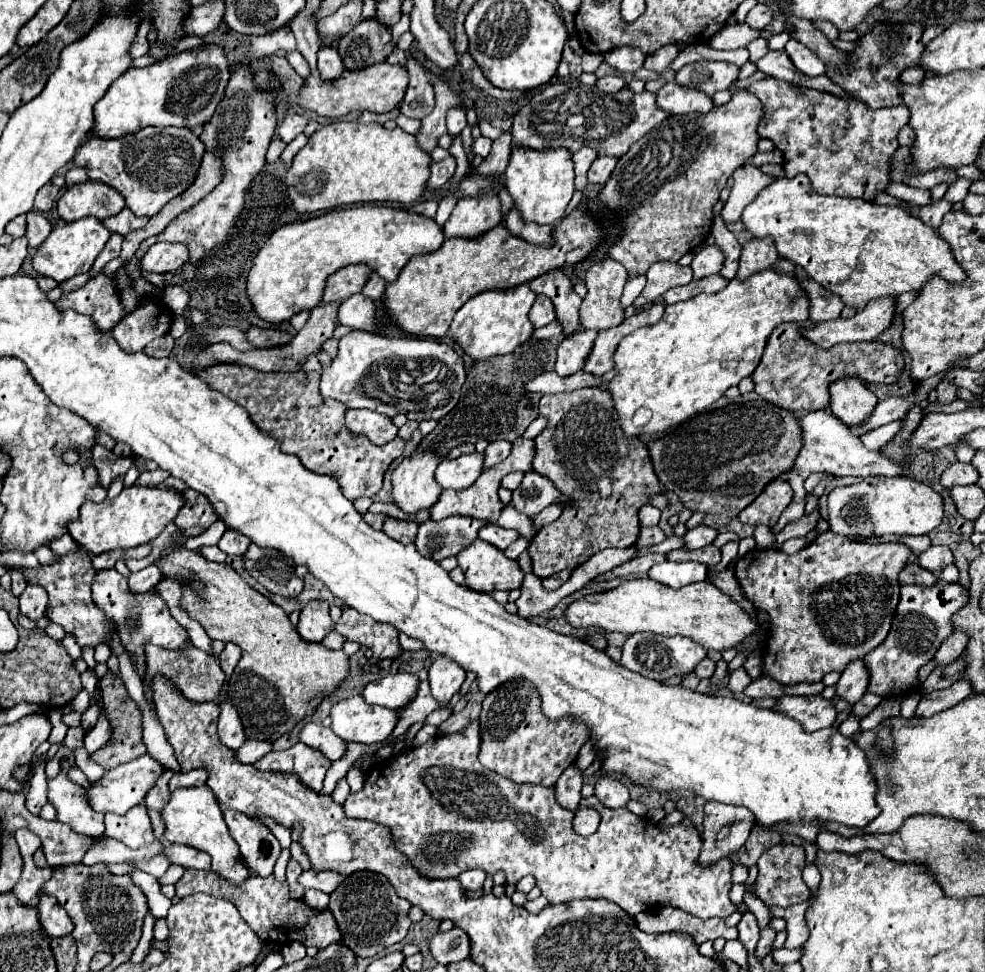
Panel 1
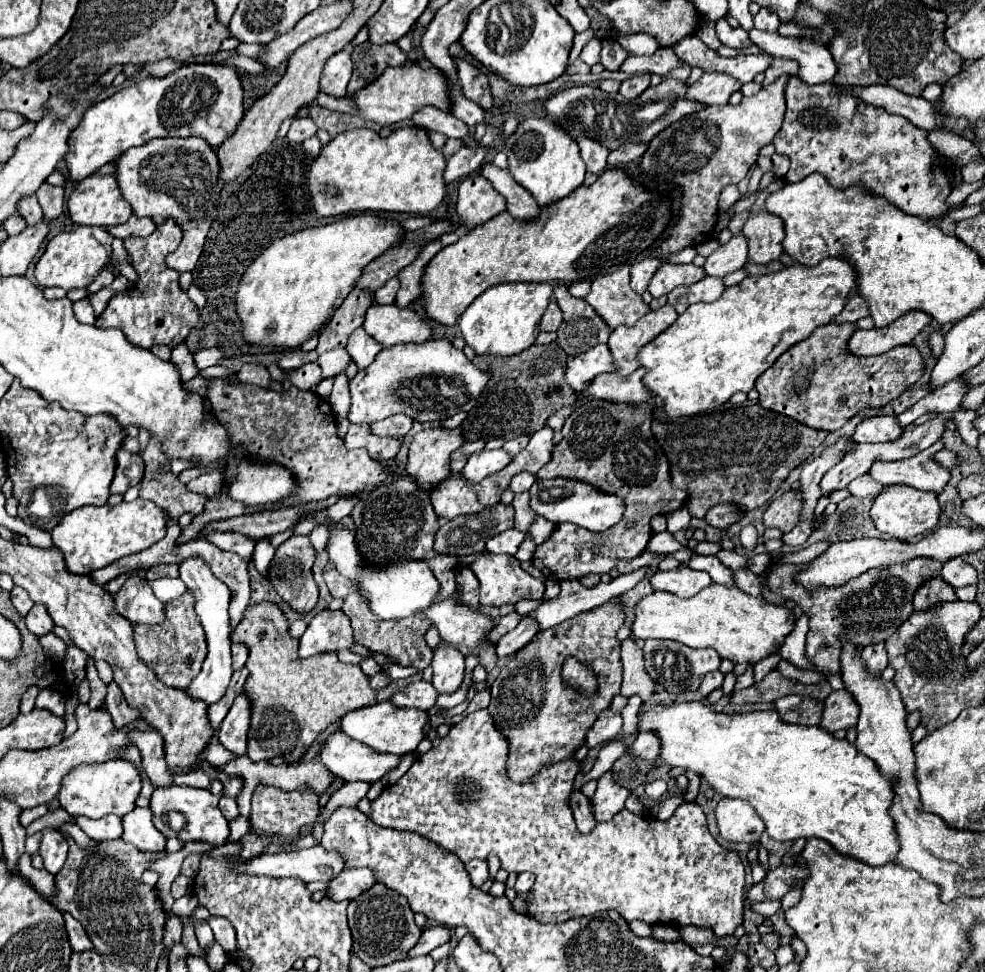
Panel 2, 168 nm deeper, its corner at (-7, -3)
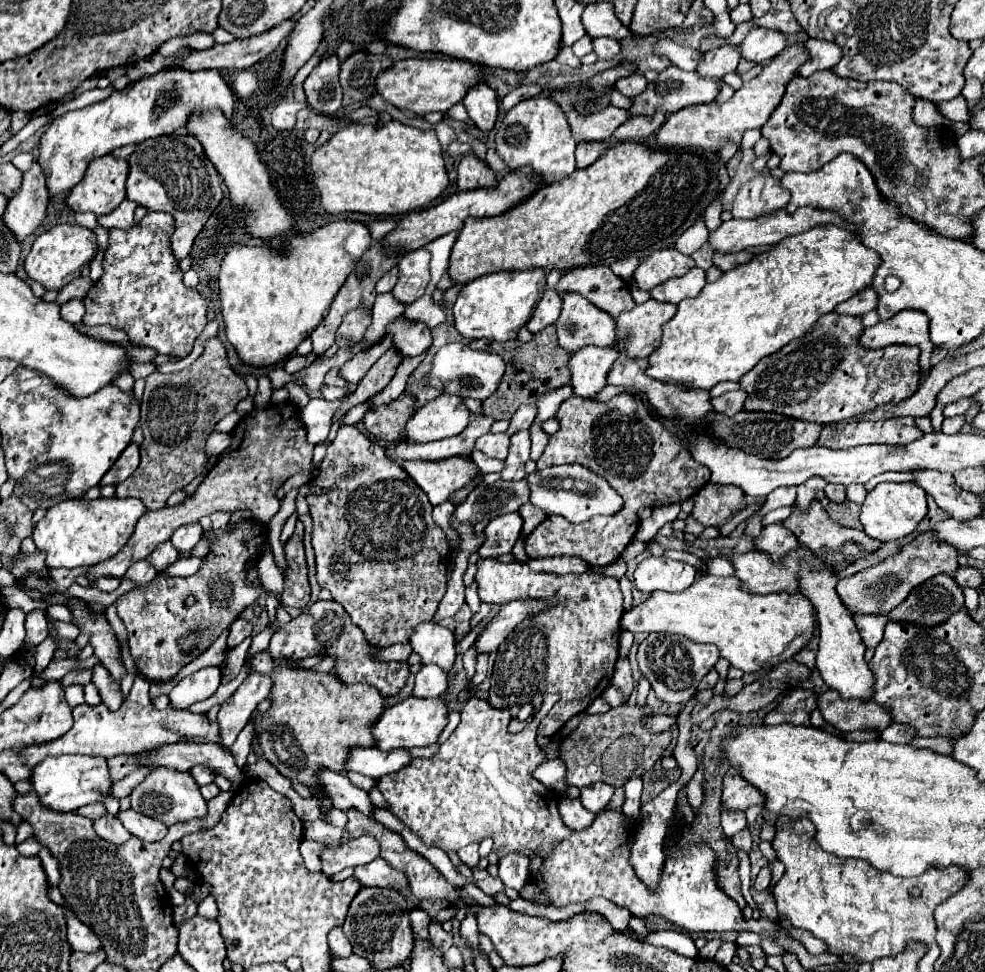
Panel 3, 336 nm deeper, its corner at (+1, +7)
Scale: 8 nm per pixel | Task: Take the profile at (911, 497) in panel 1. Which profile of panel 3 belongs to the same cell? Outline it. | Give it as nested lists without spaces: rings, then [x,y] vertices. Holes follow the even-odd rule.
[[[883,482],[875,490],[871,490],[863,502],[861,510],[861,524],[865,528],[865,534],[879,540],[899,540],[915,530],[915,526],[927,516],[927,500],[925,490],[919,488],[913,482]]]

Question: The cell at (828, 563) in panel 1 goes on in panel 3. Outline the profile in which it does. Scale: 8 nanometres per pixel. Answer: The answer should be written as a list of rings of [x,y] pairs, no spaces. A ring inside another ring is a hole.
[[[925,534],[925,536],[917,536],[913,542],[903,546],[895,556],[879,562],[877,566],[871,566],[849,578],[839,580],[837,594],[853,616],[887,616],[893,608],[897,608],[905,600],[905,596],[913,588],[917,588],[919,584],[923,584],[925,580],[937,574],[943,574],[943,572],[951,574],[957,566],[959,566],[957,550]]]

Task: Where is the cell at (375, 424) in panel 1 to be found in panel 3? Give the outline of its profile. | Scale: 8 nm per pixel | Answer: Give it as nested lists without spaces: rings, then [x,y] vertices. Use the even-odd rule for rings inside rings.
[[[341,426],[337,432],[337,438],[331,442],[331,446],[327,448],[327,456],[321,462],[321,472],[319,476],[313,480],[313,484],[317,486],[335,486],[333,492],[325,494],[325,496],[307,496],[307,504],[311,510],[311,518],[313,518],[313,550],[315,550],[315,562],[317,562],[317,582],[321,588],[327,588],[333,594],[333,600],[339,602],[347,614],[351,616],[353,624],[357,624],[367,642],[371,646],[379,646],[379,648],[387,648],[393,644],[405,644],[409,640],[409,636],[413,634],[413,628],[417,628],[421,622],[427,622],[433,618],[443,594],[445,594],[445,584],[447,584],[447,568],[449,568],[449,546],[447,546],[447,538],[443,534],[443,530],[433,522],[431,518],[431,504],[429,498],[425,496],[425,492],[411,480],[411,476],[393,460],[385,458],[385,448],[377,442],[373,442],[371,438],[367,438],[357,426]],[[349,466],[357,466],[361,468],[361,474],[357,474],[351,480],[343,480],[345,472]]]

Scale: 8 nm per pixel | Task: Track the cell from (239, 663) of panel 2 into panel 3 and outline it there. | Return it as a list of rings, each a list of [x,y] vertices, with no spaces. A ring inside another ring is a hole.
[[[237,618],[237,620],[231,624],[231,628],[229,628],[229,638],[227,638],[229,648],[239,646],[247,636],[251,636],[251,630],[253,630],[253,626],[251,626],[247,620]]]

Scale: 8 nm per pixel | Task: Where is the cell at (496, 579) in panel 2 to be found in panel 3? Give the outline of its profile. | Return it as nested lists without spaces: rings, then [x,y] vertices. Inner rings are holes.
[[[483,558],[477,562],[477,592],[483,602],[511,602],[519,598],[547,598],[553,606],[539,614],[533,616],[525,622],[521,622],[513,634],[501,642],[491,674],[491,688],[489,688],[489,704],[499,710],[509,710],[511,718],[517,716],[519,708],[525,702],[531,702],[535,694],[553,694],[557,692],[561,698],[559,702],[551,708],[551,712],[541,720],[539,724],[539,734],[541,736],[553,736],[557,734],[563,724],[573,718],[579,712],[585,712],[587,706],[603,694],[603,690],[611,684],[613,678],[613,668],[619,658],[617,646],[619,646],[619,620],[623,614],[623,596],[619,590],[619,580],[617,578],[607,578],[603,574],[567,574],[567,576],[557,576],[557,574],[539,574],[533,572],[527,564],[513,562],[513,564],[503,564],[497,558]]]

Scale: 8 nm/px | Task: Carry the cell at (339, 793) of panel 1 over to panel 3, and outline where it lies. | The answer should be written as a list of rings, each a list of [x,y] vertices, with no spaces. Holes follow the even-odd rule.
[[[349,772],[347,776],[349,776],[351,784],[353,784],[353,786],[357,786],[357,788],[371,790],[371,788],[375,786],[375,780],[373,780],[373,778],[369,778],[369,776],[363,776],[363,774],[357,774],[357,772]]]

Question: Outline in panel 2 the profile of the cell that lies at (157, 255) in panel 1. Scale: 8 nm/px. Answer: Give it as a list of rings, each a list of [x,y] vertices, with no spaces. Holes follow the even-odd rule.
[[[157,138],[145,146],[127,150],[117,160],[115,178],[123,198],[133,206],[137,216],[173,218],[185,232],[182,242],[167,256],[167,266],[177,272],[191,272],[201,256],[211,222],[221,202],[219,160],[215,150],[201,138]]]

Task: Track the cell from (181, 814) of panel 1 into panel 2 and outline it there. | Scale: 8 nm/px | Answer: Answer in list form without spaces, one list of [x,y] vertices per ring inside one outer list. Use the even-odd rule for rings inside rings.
[[[177,784],[155,788],[149,808],[153,812],[155,828],[167,838],[177,836],[179,840],[185,842],[201,840],[201,842],[211,842],[215,846],[223,846],[229,836],[229,824],[221,814],[221,810],[217,808],[217,796],[209,794],[209,790],[197,790]]]

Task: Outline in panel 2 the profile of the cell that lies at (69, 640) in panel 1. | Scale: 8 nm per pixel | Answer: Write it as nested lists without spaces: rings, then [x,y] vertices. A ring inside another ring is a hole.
[[[89,660],[87,664],[87,680],[89,680],[89,688],[91,688],[91,700],[89,700],[89,708],[97,710],[103,704],[103,698],[107,694],[107,684],[103,684],[97,676],[97,670],[93,666],[93,660]]]

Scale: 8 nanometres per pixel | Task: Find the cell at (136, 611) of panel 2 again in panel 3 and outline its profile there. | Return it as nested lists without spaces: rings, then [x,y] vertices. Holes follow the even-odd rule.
[[[139,560],[133,566],[129,566],[129,570],[123,578],[135,582],[137,588],[141,588],[141,586],[147,586],[155,576],[157,576],[157,570],[151,564],[147,564],[147,560]]]

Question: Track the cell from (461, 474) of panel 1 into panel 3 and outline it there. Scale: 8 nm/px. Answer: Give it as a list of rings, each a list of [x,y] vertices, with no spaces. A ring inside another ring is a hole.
[[[485,434],[485,436],[477,438],[475,450],[483,452],[489,458],[505,460],[507,450],[509,450],[509,436],[507,434]]]

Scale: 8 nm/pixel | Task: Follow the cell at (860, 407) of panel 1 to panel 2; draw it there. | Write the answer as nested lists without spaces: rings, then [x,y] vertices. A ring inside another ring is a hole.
[[[873,416],[863,420],[855,434],[855,442],[893,442],[903,434],[903,428],[899,426],[895,416]]]

